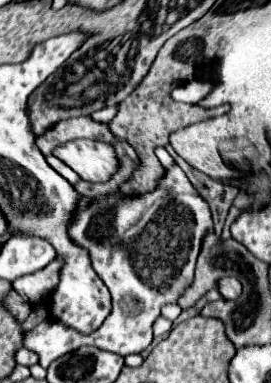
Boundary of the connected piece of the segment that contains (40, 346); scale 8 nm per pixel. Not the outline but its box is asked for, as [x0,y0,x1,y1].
[24,165,212,367]

